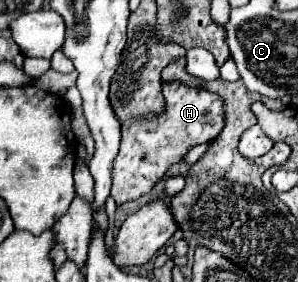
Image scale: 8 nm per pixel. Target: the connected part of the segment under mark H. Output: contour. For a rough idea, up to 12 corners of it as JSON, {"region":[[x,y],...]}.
{"region":[[161,81],[163,113],[121,125],[111,197],[147,195],[225,127],[217,93]]}

